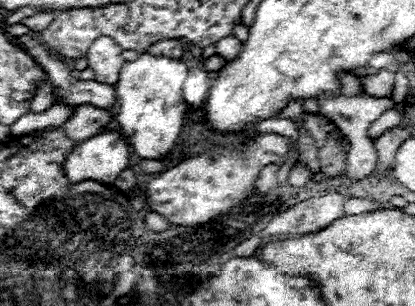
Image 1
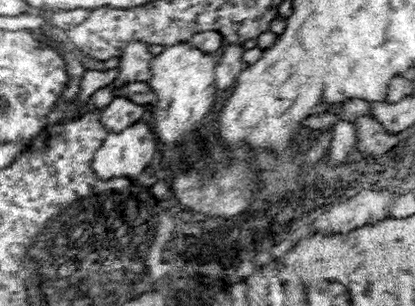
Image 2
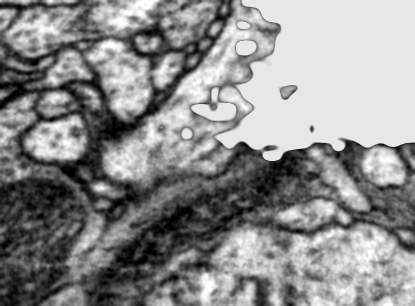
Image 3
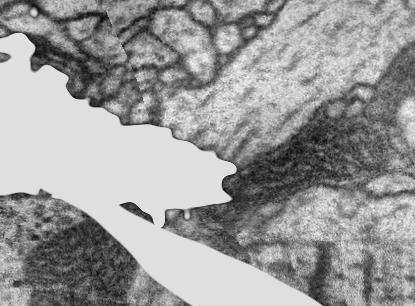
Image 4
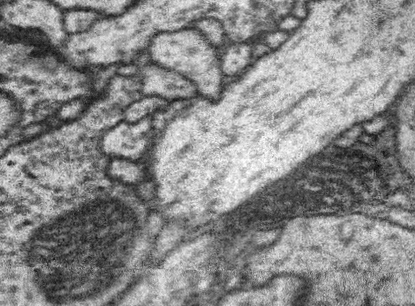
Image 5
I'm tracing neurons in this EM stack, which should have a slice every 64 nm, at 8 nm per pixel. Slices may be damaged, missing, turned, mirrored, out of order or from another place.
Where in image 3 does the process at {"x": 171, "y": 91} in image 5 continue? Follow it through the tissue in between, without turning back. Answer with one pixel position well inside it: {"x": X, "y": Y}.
{"x": 69, "y": 69}

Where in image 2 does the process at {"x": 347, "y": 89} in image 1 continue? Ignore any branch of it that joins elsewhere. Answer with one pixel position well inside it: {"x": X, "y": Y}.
{"x": 401, "y": 87}

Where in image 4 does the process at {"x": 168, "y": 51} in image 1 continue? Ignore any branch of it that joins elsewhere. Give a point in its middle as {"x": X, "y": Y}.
{"x": 204, "y": 13}

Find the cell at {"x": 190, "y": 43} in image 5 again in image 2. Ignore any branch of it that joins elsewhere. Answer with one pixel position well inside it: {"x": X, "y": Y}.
{"x": 184, "y": 78}

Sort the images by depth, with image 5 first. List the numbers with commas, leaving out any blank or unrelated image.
5, 4, 3, 2, 1

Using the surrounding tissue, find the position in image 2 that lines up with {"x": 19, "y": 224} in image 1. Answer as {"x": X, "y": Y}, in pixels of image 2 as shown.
{"x": 48, "y": 226}

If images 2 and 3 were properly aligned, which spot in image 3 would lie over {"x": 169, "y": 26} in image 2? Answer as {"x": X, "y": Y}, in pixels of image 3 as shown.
{"x": 102, "y": 27}

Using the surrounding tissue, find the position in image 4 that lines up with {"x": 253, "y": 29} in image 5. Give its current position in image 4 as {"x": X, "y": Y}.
{"x": 246, "y": 7}

